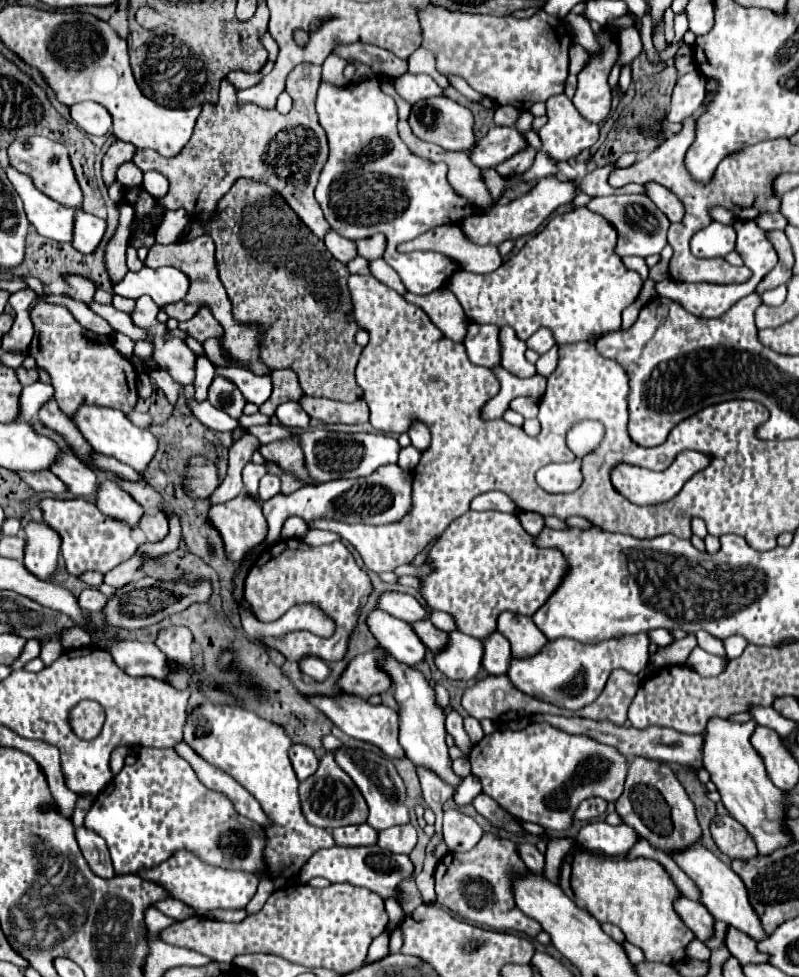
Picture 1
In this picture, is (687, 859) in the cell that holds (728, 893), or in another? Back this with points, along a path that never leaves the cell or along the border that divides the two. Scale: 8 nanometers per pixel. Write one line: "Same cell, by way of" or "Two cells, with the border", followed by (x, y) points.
Same cell, by way of (709, 875)

